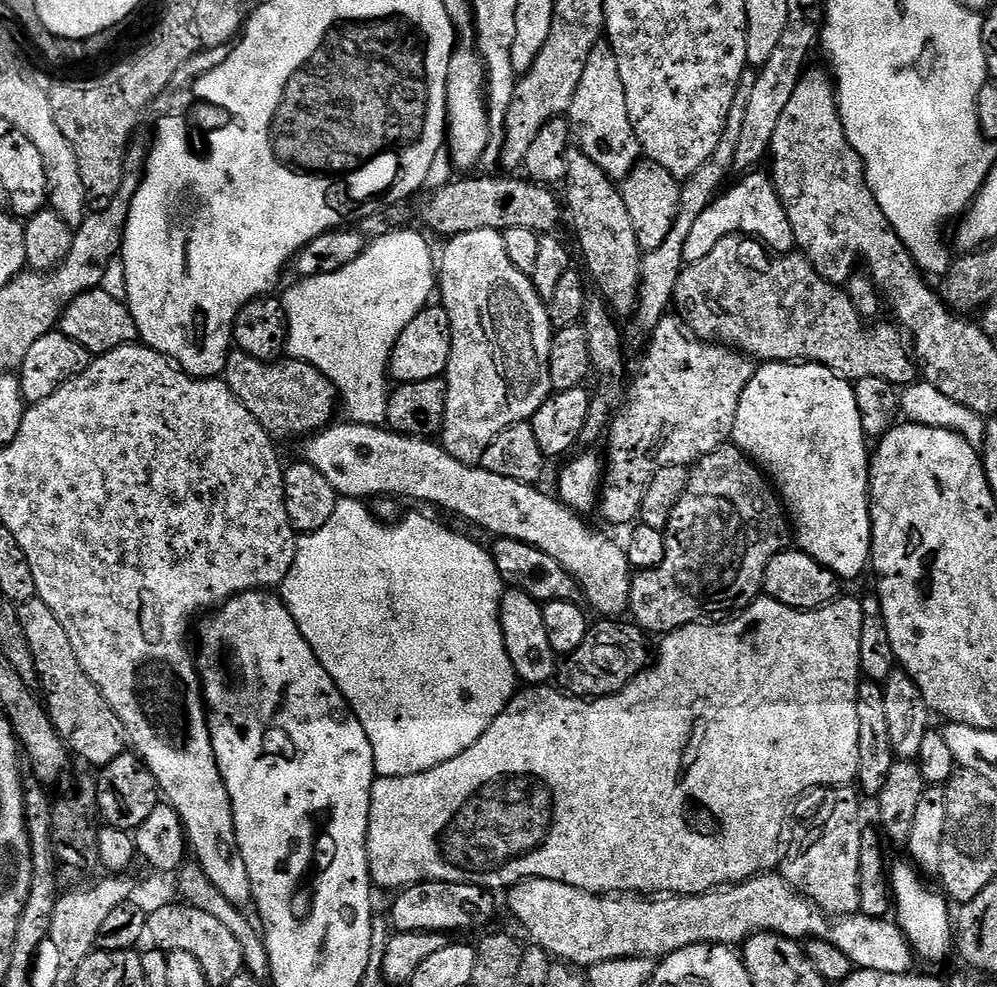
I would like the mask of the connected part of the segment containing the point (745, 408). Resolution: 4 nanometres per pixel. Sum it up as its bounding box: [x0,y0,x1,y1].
[731,363,870,582]

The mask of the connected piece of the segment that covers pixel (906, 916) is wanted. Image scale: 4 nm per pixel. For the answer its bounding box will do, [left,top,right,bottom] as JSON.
[890,863,954,960]

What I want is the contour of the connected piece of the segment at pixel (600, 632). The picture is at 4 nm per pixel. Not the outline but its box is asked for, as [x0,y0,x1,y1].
[558,618,649,698]

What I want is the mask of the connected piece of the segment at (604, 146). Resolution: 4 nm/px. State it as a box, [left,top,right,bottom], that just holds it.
[570,42,642,182]

